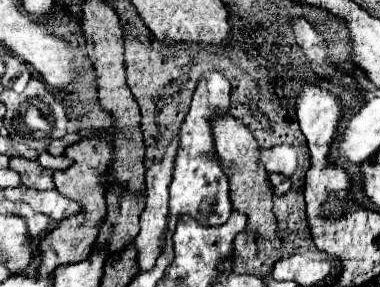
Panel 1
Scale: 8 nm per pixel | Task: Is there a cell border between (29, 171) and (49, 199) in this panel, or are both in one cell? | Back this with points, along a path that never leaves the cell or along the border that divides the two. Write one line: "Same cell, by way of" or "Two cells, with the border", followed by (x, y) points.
Two cells, with the border (21, 185), (25, 186), (26, 188), (35, 188), (36, 190), (41, 191), (55, 189)

